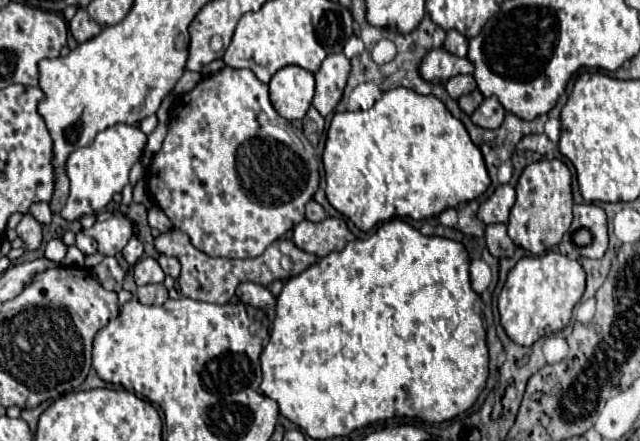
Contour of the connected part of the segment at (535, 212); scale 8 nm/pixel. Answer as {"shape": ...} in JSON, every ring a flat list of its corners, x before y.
{"shape":[[559,159,533,161,523,169,515,187,517,199,515,205,511,207,507,223,507,233,515,245,531,251,533,255,541,255,561,241,561,237,565,235,565,231,571,227,573,221,571,181,573,179,569,167]]}

